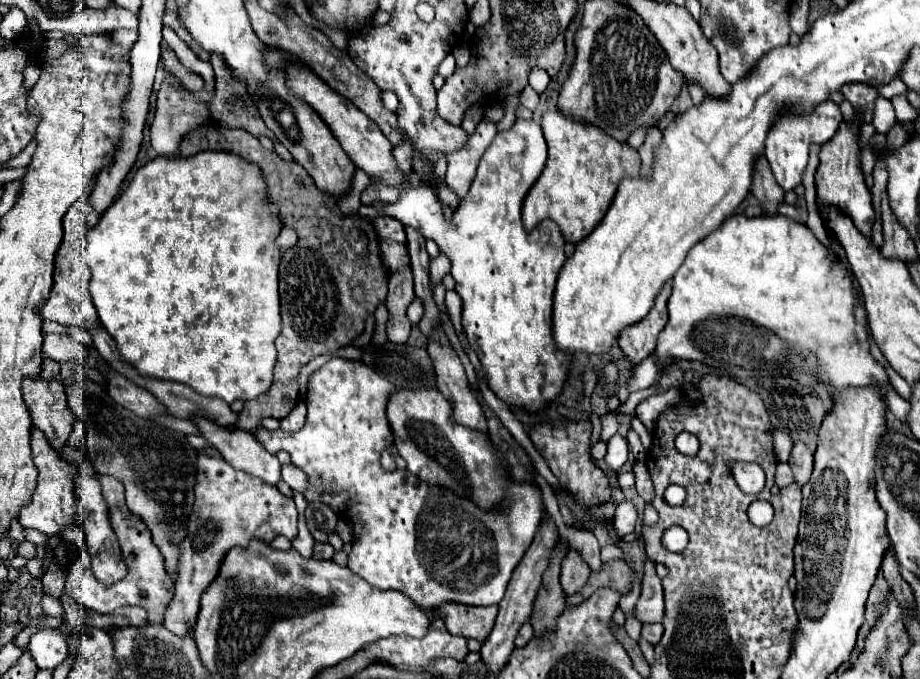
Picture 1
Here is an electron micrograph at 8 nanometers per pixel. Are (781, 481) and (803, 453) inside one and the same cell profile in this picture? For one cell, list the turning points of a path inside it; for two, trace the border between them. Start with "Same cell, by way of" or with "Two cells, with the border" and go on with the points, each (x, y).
Two cells, with the border (788, 463), (792, 468), (795, 477), (795, 483)

